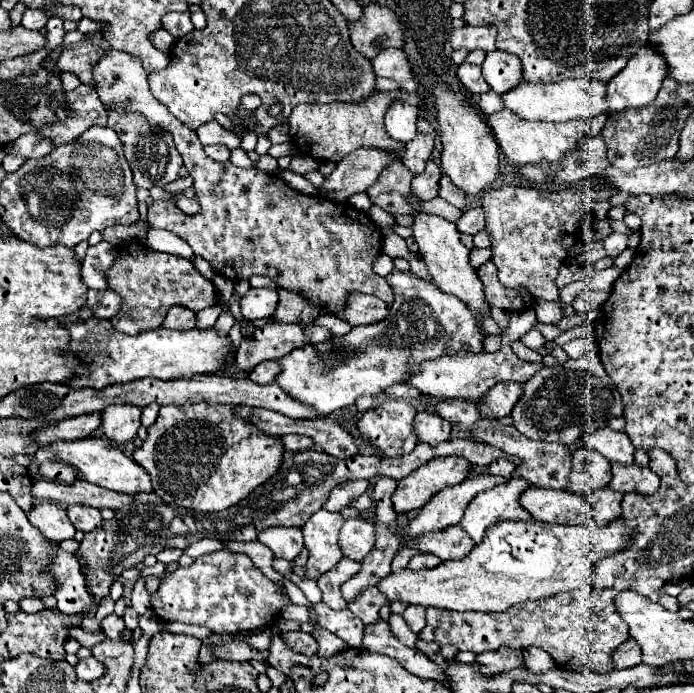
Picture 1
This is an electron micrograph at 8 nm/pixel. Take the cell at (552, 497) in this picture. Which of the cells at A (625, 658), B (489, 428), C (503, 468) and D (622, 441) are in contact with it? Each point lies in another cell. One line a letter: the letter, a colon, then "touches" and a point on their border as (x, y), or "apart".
A: apart
B: touches (549, 488)
C: apart
D: apart

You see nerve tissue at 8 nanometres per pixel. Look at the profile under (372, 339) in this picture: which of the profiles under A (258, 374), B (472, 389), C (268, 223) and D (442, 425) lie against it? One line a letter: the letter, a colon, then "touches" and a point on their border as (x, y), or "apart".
A: touches (280, 369)
B: touches (442, 355)
C: touches (392, 289)
D: apart

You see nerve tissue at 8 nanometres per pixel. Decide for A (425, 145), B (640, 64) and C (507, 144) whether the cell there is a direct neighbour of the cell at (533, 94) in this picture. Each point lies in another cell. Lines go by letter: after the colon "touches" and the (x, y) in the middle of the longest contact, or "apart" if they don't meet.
A: apart
B: touches (606, 98)
C: touches (543, 120)

